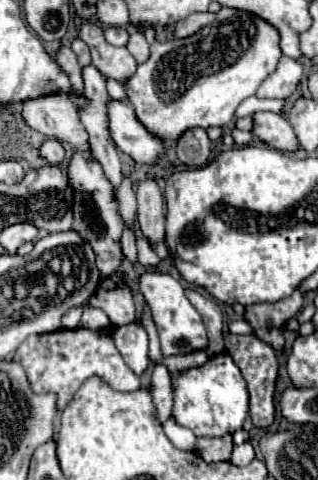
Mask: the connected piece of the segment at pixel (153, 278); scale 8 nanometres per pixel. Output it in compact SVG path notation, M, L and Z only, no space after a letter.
M148 270L140 276L140 290L142 290L142 294L144 294L144 298L152 310L154 322L158 326L162 356L188 354L188 352L202 350L208 346L206 328L202 324L202 318L196 312L196 308L190 304L190 300L186 298L180 280L172 278L170 274L164 274L160 270Z

